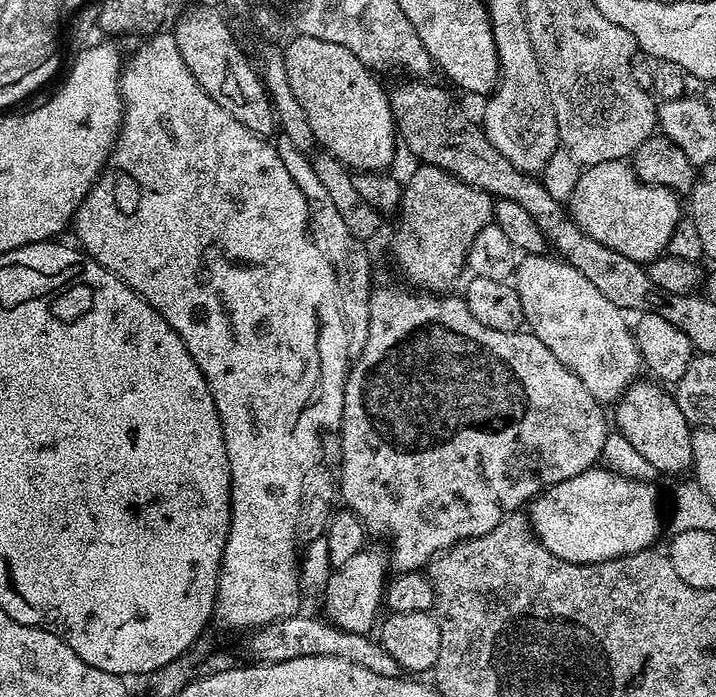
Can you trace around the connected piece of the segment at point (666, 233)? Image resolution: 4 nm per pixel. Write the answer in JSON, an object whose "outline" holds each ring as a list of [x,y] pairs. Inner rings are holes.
{"outline":[[[611,160],[587,165],[581,171],[578,184],[574,186],[574,194],[566,202],[567,211],[572,221],[590,238],[597,240],[610,250],[622,254],[631,260],[651,262],[656,257],[665,255],[670,234],[678,226],[682,218],[680,212],[681,197],[668,188],[644,184],[633,170],[631,163],[624,160]]]}

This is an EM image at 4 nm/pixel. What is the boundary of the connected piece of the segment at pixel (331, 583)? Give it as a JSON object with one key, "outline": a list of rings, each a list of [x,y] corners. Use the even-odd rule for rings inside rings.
{"outline":[[[368,546],[364,551],[354,554],[354,558],[350,558],[350,562],[346,562],[346,566],[333,571],[332,577],[328,579],[328,585],[322,593],[325,612],[323,615],[327,617],[333,627],[340,628],[343,632],[353,632],[363,636],[368,636],[371,628],[377,627],[378,617],[382,612],[383,594],[386,590],[384,574],[386,570],[389,571],[389,568],[389,557],[385,553],[383,556],[378,549]]]}

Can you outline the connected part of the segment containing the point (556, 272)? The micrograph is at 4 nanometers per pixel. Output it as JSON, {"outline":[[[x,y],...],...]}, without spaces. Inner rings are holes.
{"outline":[[[552,254],[525,255],[519,261],[514,272],[514,287],[518,298],[522,298],[522,310],[527,327],[533,336],[537,336],[544,345],[567,366],[574,375],[594,394],[594,398],[601,402],[614,402],[624,393],[627,385],[637,379],[636,376],[642,372],[642,361],[640,351],[636,345],[636,337],[633,329],[624,321],[625,313],[610,298],[606,298],[581,274],[578,269],[572,267],[567,261],[557,258]],[[612,356],[612,368],[608,368],[607,360]]]}

